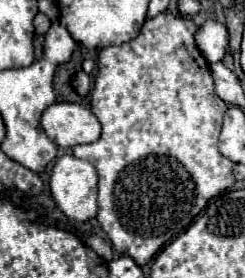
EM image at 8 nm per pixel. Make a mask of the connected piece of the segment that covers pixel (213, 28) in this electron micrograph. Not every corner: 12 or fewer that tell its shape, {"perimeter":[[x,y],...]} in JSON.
{"perimeter":[[207,20],[195,38],[207,62],[221,62],[229,42],[225,24]]}

